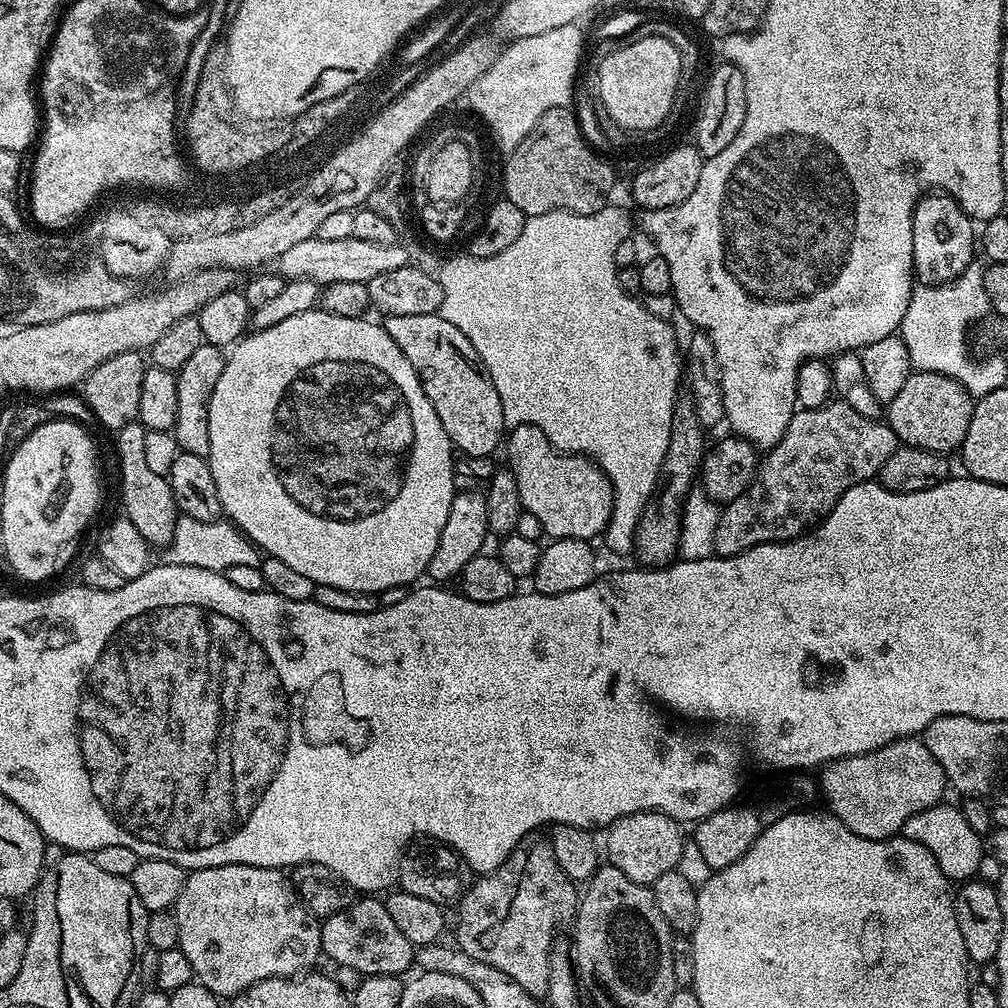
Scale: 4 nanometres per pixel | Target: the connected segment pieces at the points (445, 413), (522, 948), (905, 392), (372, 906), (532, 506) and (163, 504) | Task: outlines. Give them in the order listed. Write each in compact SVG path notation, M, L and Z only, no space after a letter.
M439 314L384 316L382 327L386 330L386 334L390 334L390 338L394 338L398 350L406 354L406 362L414 366L422 382L422 390L426 390L426 398L430 398L438 414L438 422L442 422L442 430L446 430L453 449L465 456L492 456L499 444L501 447L506 436L502 398L498 398L498 390L494 390L494 382L488 377L488 372L478 358L474 346L470 346L470 338L466 338L466 334L458 330L458 326L450 326L450 322L446 322L446 318L442 318Z
M544 834L524 836L503 866L474 880L458 900L460 921L454 925L455 943L470 958L502 970L529 995L536 998L547 993L552 939L556 928L573 923L578 903L577 885L558 866L551 839Z
M917 372L906 378L902 390L886 405L886 423L892 427L897 441L910 448L921 448L927 452L952 454L959 449L966 438L966 430L970 430L972 405L974 397L963 388L954 378L937 372Z
M368 894L363 898L357 898L357 900L350 906L346 906L346 910L338 910L338 914L327 917L321 923L320 926L320 950L325 957L329 956L332 959L331 963L333 965L341 964L342 966L350 966L353 970L358 970L361 974L366 976L398 976L403 977L405 975L404 971L408 967L413 967L414 964L414 946L410 942L410 938L406 938L406 934L402 934L402 930L398 930L398 926L394 926L394 918L390 918L390 910L386 910L384 905L384 900L377 898L375 895Z
M529 424L515 425L507 433L506 448L508 444L507 467L512 469L518 482L518 494L522 498L525 512L534 514L538 522L542 522L545 537L552 540L562 538L578 538L589 542L595 541L607 528L612 517L613 494L610 478L600 468L599 464L589 460L587 456L573 456L566 452L559 452L555 446L538 430L538 426Z
M139 422L122 426L116 433L116 456L120 459L120 500L124 503L123 515L142 533L142 538L153 549L163 549L174 538L178 519L176 499L169 477L154 474L146 463L145 439L148 429Z

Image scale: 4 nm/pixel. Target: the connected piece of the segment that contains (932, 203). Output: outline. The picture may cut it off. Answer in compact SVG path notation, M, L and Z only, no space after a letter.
M933 190L920 199L912 215L912 267L915 275L925 284L947 284L958 278L958 274L973 263L972 251L975 253L978 248L978 236L974 228L972 232L972 227L972 217L966 215L958 201L947 192Z

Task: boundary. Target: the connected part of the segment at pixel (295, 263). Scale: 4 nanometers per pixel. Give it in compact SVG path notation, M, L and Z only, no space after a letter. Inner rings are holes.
M314 235L298 246L290 246L286 254L274 261L275 271L288 280L313 280L321 286L334 282L362 282L378 278L390 270L409 267L408 252L403 243L383 244L382 242L364 242L362 238L342 238L339 242L326 242L326 238Z

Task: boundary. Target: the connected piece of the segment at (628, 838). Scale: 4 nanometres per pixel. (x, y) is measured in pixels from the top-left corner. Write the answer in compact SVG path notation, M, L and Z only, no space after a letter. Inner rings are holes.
M635 812L609 824L604 844L608 847L607 863L613 864L626 878L639 884L651 885L660 875L679 869L686 837L681 821L661 812Z

